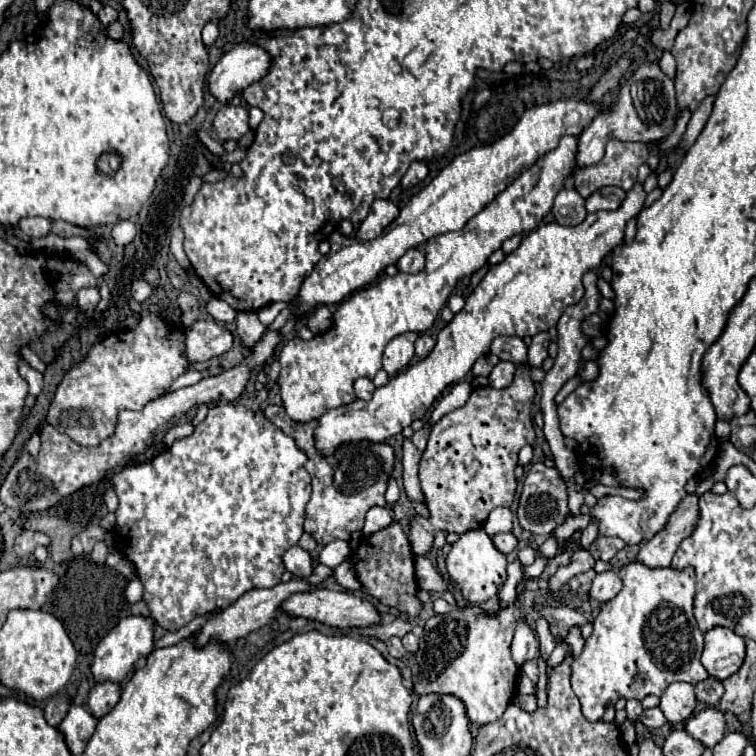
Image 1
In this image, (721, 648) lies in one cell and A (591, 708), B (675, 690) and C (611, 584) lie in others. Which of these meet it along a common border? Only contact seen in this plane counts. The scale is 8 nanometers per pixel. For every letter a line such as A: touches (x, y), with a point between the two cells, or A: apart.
A: touches (701, 655)
B: apart
C: apart

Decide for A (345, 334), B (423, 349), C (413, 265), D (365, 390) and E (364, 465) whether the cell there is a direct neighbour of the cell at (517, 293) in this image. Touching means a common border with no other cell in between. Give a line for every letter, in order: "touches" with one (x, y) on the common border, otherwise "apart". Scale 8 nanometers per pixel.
A: touches (337, 406)
B: touches (431, 351)
C: apart
D: touches (367, 399)
E: touches (340, 446)

